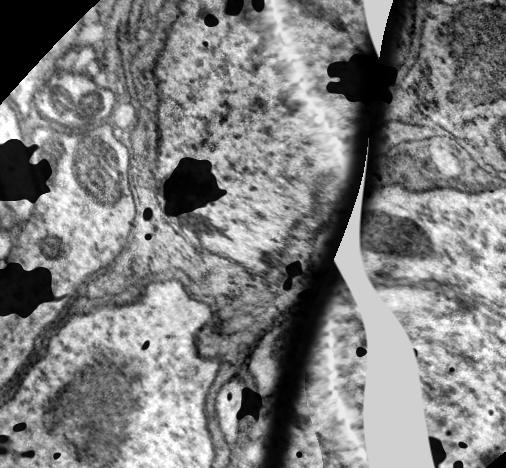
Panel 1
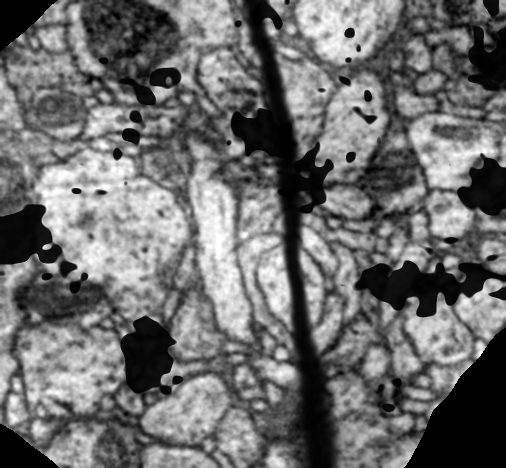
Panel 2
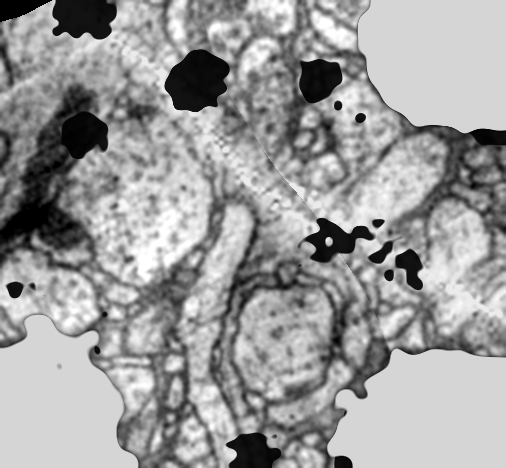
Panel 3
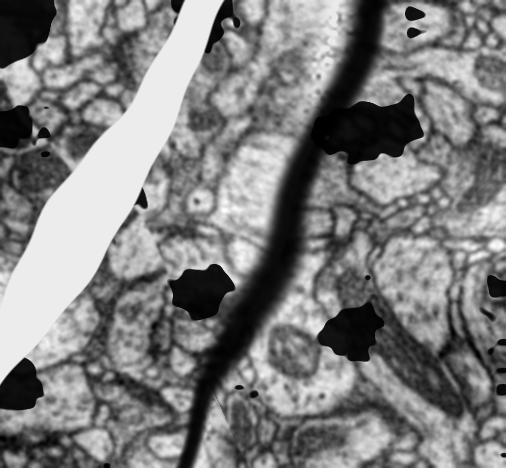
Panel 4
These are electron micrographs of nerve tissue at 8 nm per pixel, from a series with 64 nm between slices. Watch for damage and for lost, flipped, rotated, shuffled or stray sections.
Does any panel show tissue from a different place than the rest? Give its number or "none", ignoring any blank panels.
1

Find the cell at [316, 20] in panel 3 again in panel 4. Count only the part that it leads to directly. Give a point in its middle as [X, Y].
[96, 442]

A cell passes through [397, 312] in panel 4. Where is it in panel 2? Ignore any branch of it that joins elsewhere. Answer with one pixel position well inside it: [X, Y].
[80, 368]

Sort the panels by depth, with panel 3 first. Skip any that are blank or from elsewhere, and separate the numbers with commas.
3, 2, 4

